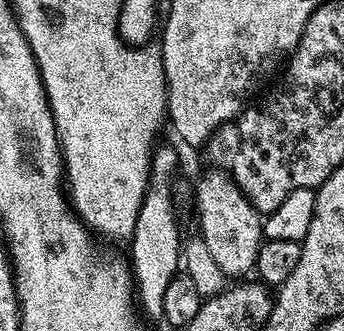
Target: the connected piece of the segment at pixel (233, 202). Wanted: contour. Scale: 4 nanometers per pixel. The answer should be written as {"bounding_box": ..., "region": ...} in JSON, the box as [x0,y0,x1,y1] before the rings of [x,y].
{"bounding_box":[195,170,261,278],"region":[[[210,170],[195,188],[195,206],[199,210],[201,237],[227,278],[243,278],[255,266],[255,255],[261,243],[261,214],[245,198],[227,172]]]}

